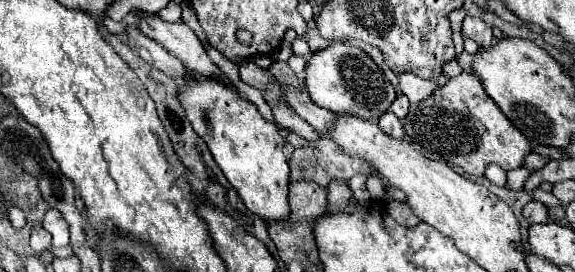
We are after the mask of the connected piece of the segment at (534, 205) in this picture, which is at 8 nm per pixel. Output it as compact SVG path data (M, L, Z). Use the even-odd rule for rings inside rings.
M537 200L529 202L529 204L523 208L523 214L525 214L525 218L529 220L529 224L545 224L545 222L549 222L547 206L541 204L541 202L537 202Z

